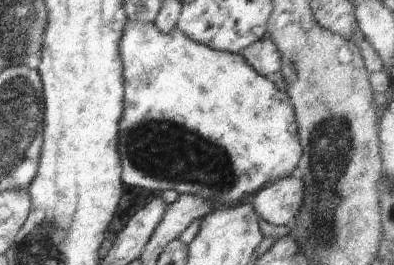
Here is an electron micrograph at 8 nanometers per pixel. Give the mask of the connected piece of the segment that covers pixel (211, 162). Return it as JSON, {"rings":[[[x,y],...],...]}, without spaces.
{"rings":[[[126,20],[119,43],[119,54],[123,67],[123,110],[118,120],[117,147],[122,163],[121,178],[124,185],[148,189],[148,191],[166,191],[174,189],[179,194],[194,194],[213,203],[218,209],[222,206],[238,204],[257,192],[261,187],[278,181],[281,177],[292,176],[298,165],[303,149],[299,140],[296,114],[291,99],[286,92],[276,88],[274,82],[250,67],[240,54],[219,52],[195,42],[192,38],[174,26],[168,33],[161,32],[157,25],[140,20]]]}

